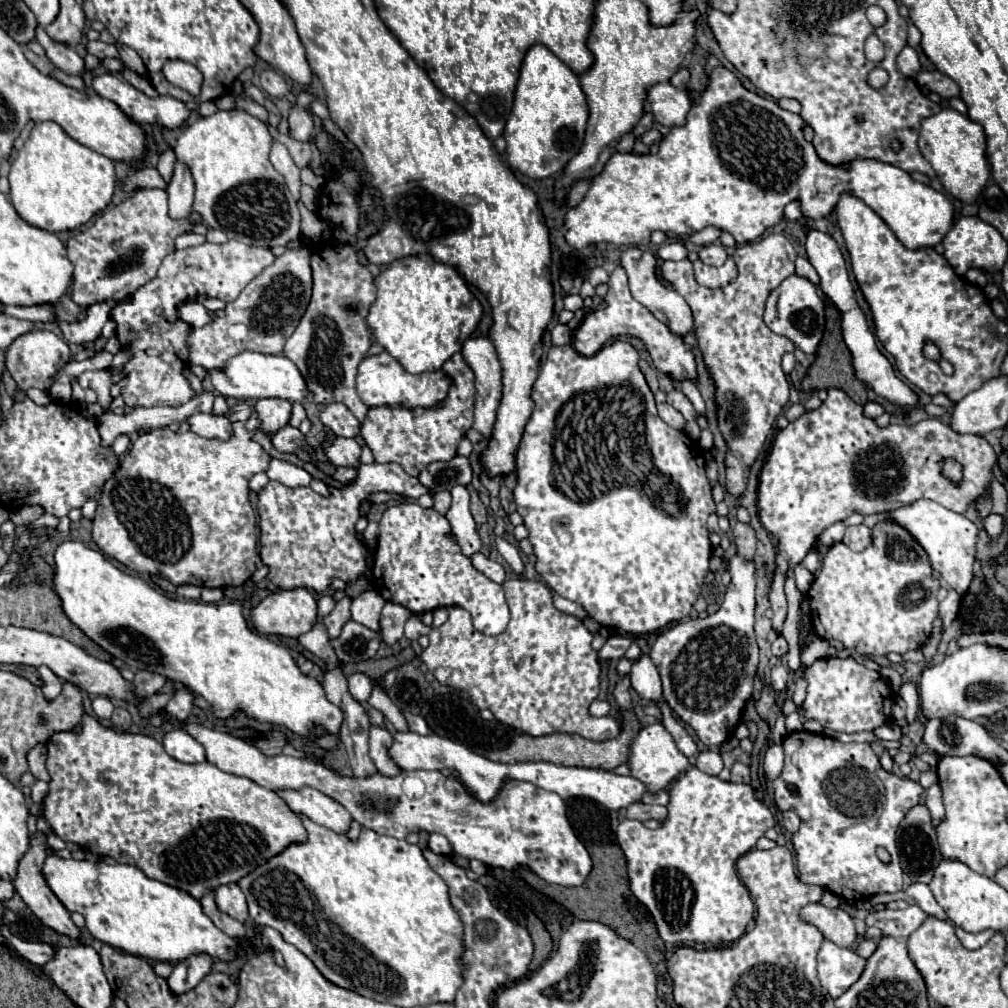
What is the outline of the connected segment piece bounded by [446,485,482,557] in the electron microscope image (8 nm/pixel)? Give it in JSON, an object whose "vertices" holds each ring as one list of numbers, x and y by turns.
{"vertices":[[456,485,450,493,452,493,452,505,446,513,446,519,452,525,454,539,462,547,462,553,466,553,470,557,476,551,480,551,482,541,476,531,476,521,470,513,470,507,468,507,468,491,466,491,466,487]]}

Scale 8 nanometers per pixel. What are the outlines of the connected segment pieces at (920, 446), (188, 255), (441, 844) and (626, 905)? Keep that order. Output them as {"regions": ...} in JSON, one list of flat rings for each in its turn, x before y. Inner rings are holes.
{"regions":[[[830,387,828,399,818,409,806,411,796,421,790,421,786,429,778,431,772,451,760,473,758,515,766,531,770,531,778,541,776,571,768,593,770,607,774,611,774,629,780,633,786,619,784,583,788,571,802,563,802,559,826,527,830,527,836,521,844,521,854,511,862,515,890,513,918,499,932,499,956,513,964,513,980,497,990,493,990,481,994,475,992,467,996,461,998,457,992,445,980,435,958,435,938,419,924,419,914,425,888,425,882,429,876,425,874,419,864,417,862,405,854,403,842,389],[948,457,962,465,962,483,954,483,942,473,942,465]],[[228,241,222,245,202,243,198,247,174,251,166,261,162,261,158,275,130,297,132,301,114,307,110,317,118,323,116,335,124,351,132,349,132,359,124,367,124,379,120,383,126,407,178,407,194,397,190,383,182,375,182,369,188,363,188,325,178,317,176,307,180,307,188,297,196,297,200,293,230,303,274,259,276,257,270,249,244,245,240,241]],[[432,833,428,843,430,843,430,849,432,849,436,855,450,855,450,853,452,853,452,847,450,847,448,839,446,839,444,835,440,835,440,833]],[[572,799,572,801,568,801,568,819,570,819,578,839,582,843,586,843,586,849,592,853,594,869,592,869,590,877,586,879,586,885,582,885,582,889,566,889,560,885,550,885,526,867,518,867,514,873,520,879,524,879,528,885,532,885,536,891,540,891,540,893,548,895,550,899,554,899,556,903,564,905,568,911,572,911,572,915,576,915,576,919,588,919,588,921,598,921,598,923,608,925,620,937,638,945,638,949,642,949,646,953,646,957,650,957,650,963,658,969,658,973,664,973,664,961,666,961,664,941,660,939,656,923,654,923,652,915,648,913,648,909,642,909,642,905,638,901,634,901,634,895,630,891,630,881,628,881,626,857,622,855,622,849,618,849,618,841,616,841,612,821,610,821,610,811,606,807,594,803,592,799]]]}

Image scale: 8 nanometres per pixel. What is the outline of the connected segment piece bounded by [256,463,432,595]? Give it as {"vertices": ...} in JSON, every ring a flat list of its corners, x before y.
{"vertices":[[360,464,356,481,342,489,328,487,330,495,322,497,310,487,286,487,278,481,270,481,258,493,258,515,260,515,260,559,268,567,268,579,280,589,304,587,314,593,324,593,332,579,354,583,366,573,366,547,356,537,356,509,360,503,376,493,400,493,418,499,424,493,432,495,432,489,422,485,418,479,404,473,400,465]]}

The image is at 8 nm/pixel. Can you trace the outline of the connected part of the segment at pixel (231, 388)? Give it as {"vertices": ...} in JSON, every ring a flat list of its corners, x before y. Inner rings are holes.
{"vertices":[[246,351,238,357,232,357,224,369,210,371,210,377,220,395,234,399,286,399,290,403,300,403,310,395,298,367,284,355,262,355]]}

